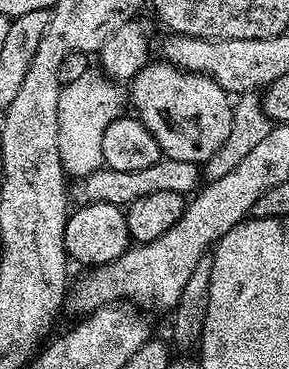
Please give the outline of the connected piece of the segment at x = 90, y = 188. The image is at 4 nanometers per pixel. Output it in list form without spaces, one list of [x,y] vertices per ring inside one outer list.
[[[161,158],[155,165],[147,165],[147,169],[111,169],[103,166],[95,173],[74,178],[71,183],[71,199],[74,204],[113,203],[124,208],[131,201],[139,201],[139,197],[147,197],[150,193],[179,193],[189,197],[198,190],[203,179],[203,171],[198,164],[191,161],[175,161]]]

